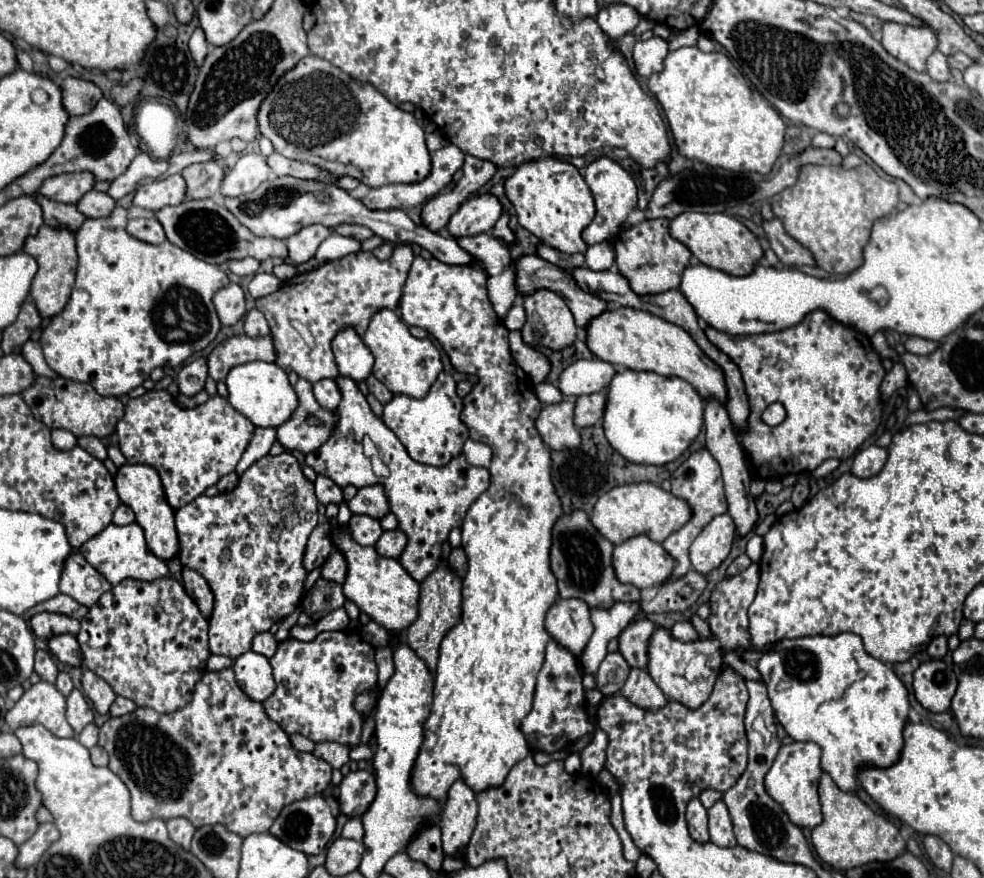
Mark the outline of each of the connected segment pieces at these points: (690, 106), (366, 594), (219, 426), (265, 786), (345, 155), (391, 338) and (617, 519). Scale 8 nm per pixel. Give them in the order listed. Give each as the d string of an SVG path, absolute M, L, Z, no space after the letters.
M682 47L670 51L664 59L664 69L650 75L648 89L662 105L670 131L674 135L674 143L682 157L696 159L710 167L720 167L728 171L756 171L766 175L782 153L786 133L784 117L756 89L740 81L732 67L732 61L724 53L704 53L698 47Z
M332 523L332 543L338 551L342 551L348 563L348 577L342 585L346 599L354 601L362 613L370 615L378 625L388 631L404 631L418 617L418 583L404 571L404 567L396 559L386 559L376 553L374 547L362 547L352 541L346 525Z
M148 391L128 401L126 415L116 425L116 433L126 461L154 467L162 479L170 507L180 509L236 469L254 433L254 425L220 395L210 397L200 407L182 409L168 391Z
M232 669L208 671L196 683L192 701L176 713L158 715L150 707L138 707L128 715L110 717L100 727L98 745L110 755L108 769L124 781L132 795L136 821L186 817L196 829L200 825L224 825L228 831L248 837L268 831L286 805L294 799L320 795L332 781L332 765L312 753L296 751L280 725L264 717L262 703L248 699L236 685Z
M316 55L304 57L294 69L280 77L280 81L272 87L272 93L268 93L260 105L258 127L280 155L302 163L312 163L332 173L332 177L356 177L368 187L416 183L430 173L430 153L424 143L424 131L416 123L414 115L392 105L374 85L352 79L342 69Z
M380 309L378 313L374 313L362 339L376 359L372 369L374 377L382 381L394 395L402 393L410 397L424 397L442 371L438 347L430 339L412 337L408 325L392 309Z
M632 483L610 489L604 493L592 511L592 523L612 545L618 545L630 537L646 535L656 543L662 543L668 535L682 529L692 517L692 509L688 501L664 491L656 483Z

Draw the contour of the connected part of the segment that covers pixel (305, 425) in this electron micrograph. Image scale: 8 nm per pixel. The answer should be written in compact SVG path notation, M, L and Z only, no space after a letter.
M298 379L294 389L300 405L292 419L278 427L276 439L288 451L312 453L330 437L332 427L336 423L336 415L318 405L318 401L312 395L310 381Z

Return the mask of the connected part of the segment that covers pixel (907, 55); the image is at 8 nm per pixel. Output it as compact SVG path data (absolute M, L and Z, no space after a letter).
M888 21L882 25L882 45L892 57L900 59L908 67L924 71L924 63L936 51L938 39L926 25L912 27Z

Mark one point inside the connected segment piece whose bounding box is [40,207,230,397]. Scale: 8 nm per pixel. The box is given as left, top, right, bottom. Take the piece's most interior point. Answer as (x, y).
(135, 307)

